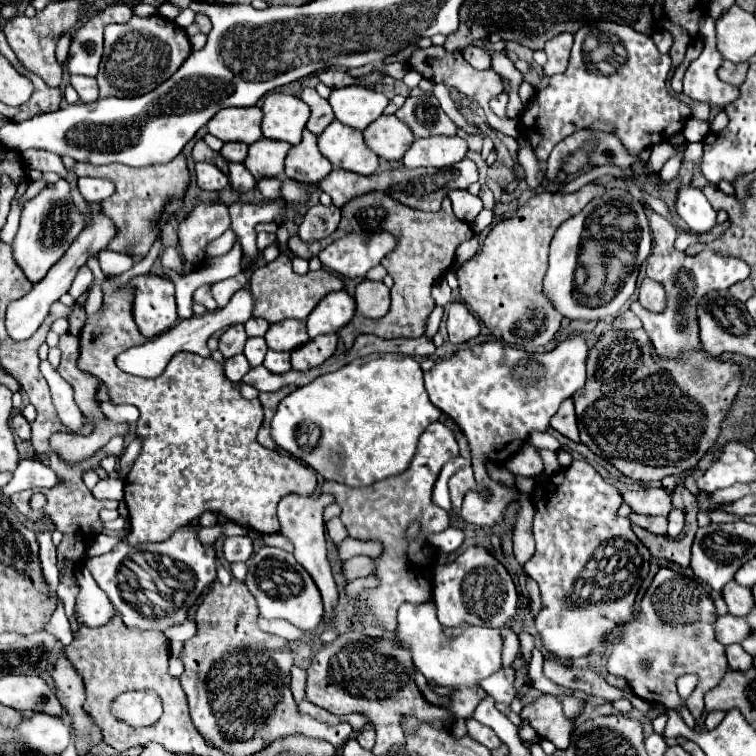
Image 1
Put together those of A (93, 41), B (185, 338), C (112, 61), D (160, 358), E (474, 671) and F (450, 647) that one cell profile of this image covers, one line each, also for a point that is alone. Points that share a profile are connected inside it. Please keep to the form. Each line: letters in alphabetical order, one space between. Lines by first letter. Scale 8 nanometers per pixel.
A
B D
C
E F

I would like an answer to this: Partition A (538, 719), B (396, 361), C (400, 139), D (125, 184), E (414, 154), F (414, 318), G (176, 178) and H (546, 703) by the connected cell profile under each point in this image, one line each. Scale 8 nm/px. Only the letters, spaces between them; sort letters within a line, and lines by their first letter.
A H
B
C
D G
E
F

